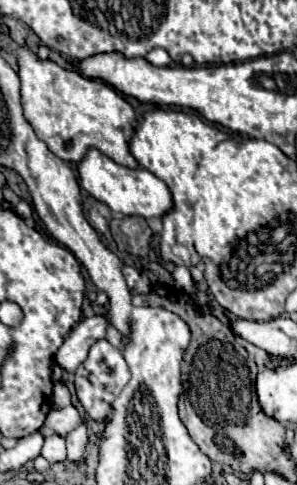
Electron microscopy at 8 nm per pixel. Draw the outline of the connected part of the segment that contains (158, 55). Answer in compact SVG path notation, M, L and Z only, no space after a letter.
M153 49L153 51L149 51L149 53L145 55L145 59L147 59L151 65L155 65L155 67L167 67L167 65L171 63L171 57L169 57L167 51L163 51L163 49Z

